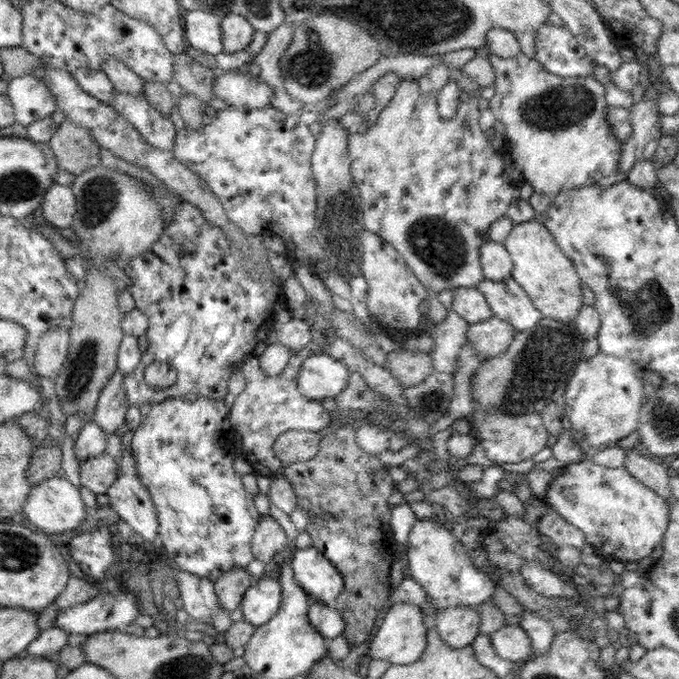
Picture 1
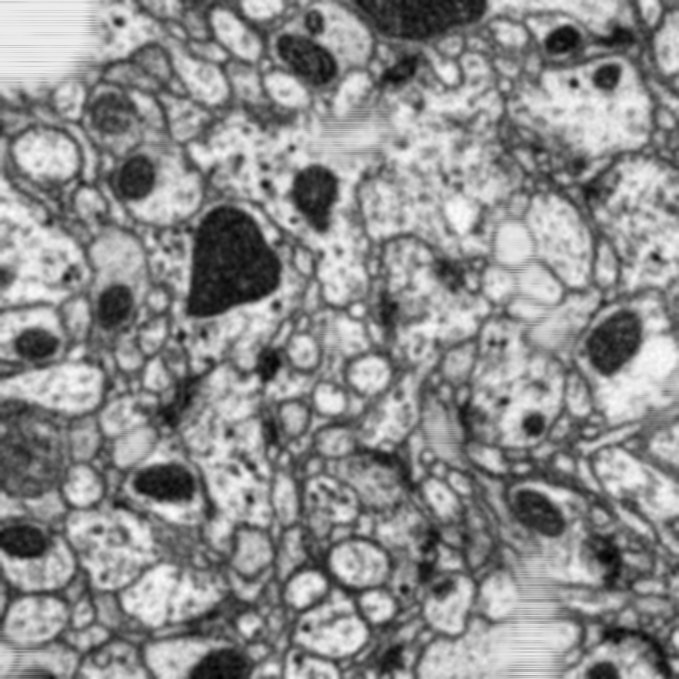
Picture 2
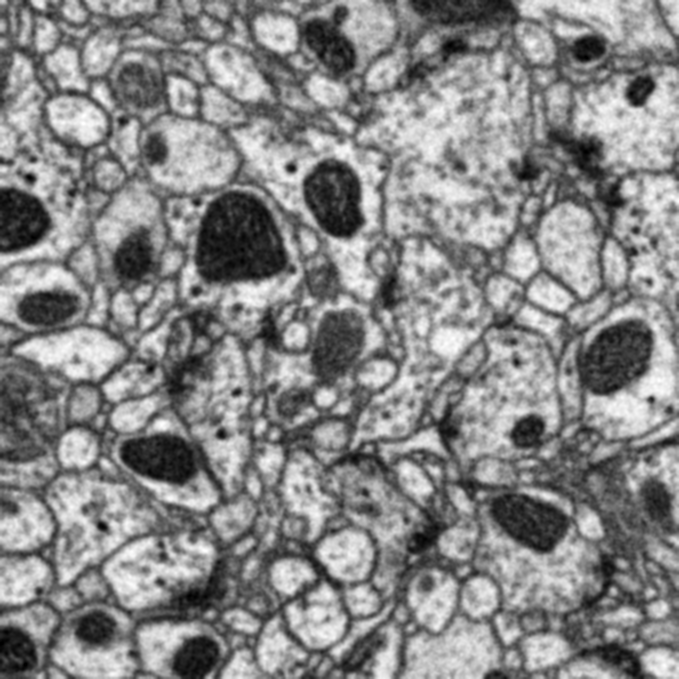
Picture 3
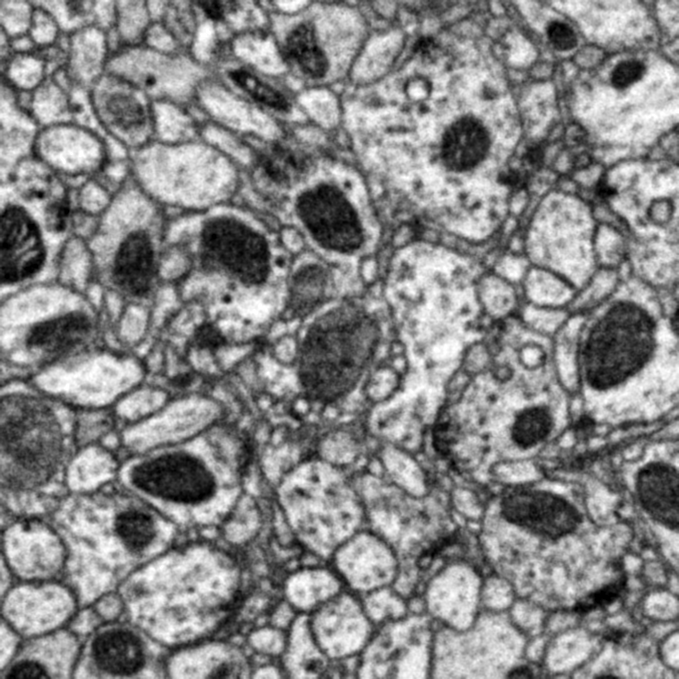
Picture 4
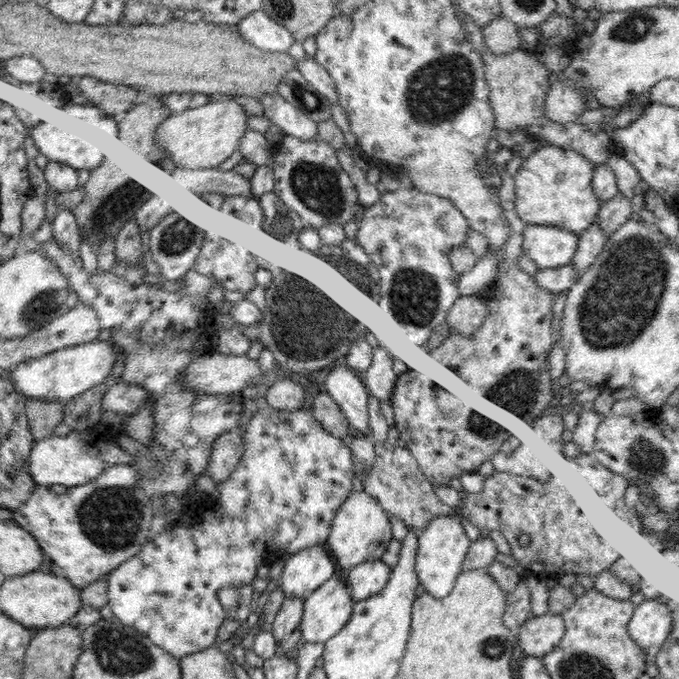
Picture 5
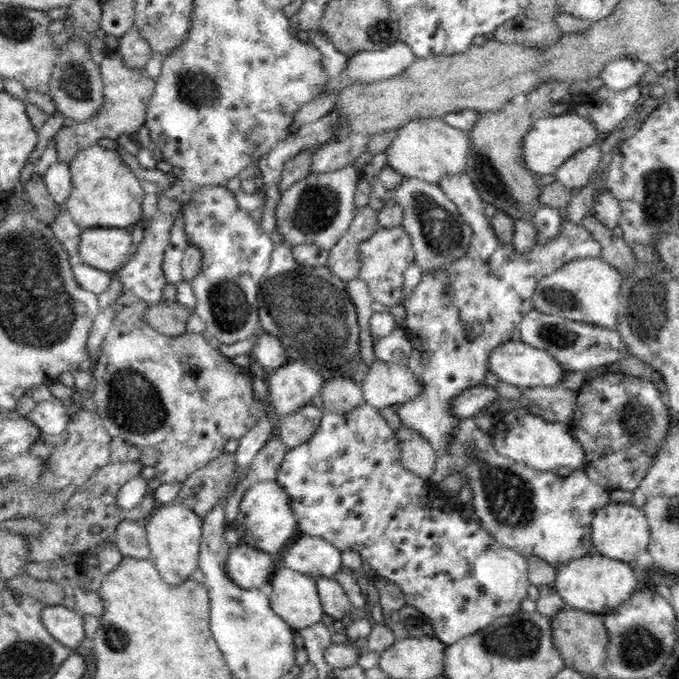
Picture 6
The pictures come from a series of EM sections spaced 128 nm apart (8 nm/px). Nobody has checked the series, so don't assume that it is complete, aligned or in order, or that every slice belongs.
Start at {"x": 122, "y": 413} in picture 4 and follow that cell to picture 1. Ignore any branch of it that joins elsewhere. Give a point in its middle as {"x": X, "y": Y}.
{"x": 93, "y": 442}

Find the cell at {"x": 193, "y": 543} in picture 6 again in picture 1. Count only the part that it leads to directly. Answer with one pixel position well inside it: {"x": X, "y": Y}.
{"x": 402, "y": 638}

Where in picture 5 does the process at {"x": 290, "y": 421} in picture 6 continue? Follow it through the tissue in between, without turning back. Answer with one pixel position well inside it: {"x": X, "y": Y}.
{"x": 325, "y": 411}

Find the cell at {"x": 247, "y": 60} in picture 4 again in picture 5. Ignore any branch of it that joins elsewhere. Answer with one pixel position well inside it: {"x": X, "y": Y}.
{"x": 258, "y": 28}

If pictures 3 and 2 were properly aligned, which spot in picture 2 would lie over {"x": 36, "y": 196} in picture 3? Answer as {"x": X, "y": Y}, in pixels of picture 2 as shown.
{"x": 27, "y": 231}

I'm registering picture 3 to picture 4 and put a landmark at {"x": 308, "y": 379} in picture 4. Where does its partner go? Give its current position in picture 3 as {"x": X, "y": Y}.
{"x": 313, "y": 366}

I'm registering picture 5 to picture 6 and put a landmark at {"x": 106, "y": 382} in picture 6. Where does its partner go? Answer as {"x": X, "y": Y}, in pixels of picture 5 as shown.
{"x": 541, "y": 381}

